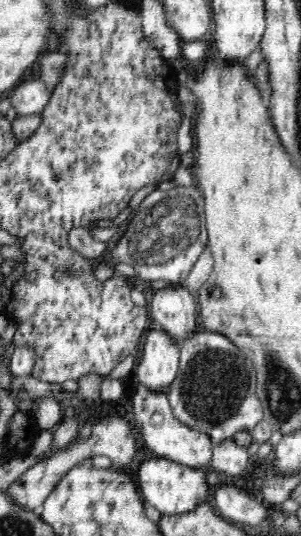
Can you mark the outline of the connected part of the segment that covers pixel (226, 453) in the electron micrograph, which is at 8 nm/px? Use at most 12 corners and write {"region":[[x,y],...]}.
{"region":[[234,439],[213,444],[208,467],[228,477],[242,474],[250,460]]}

